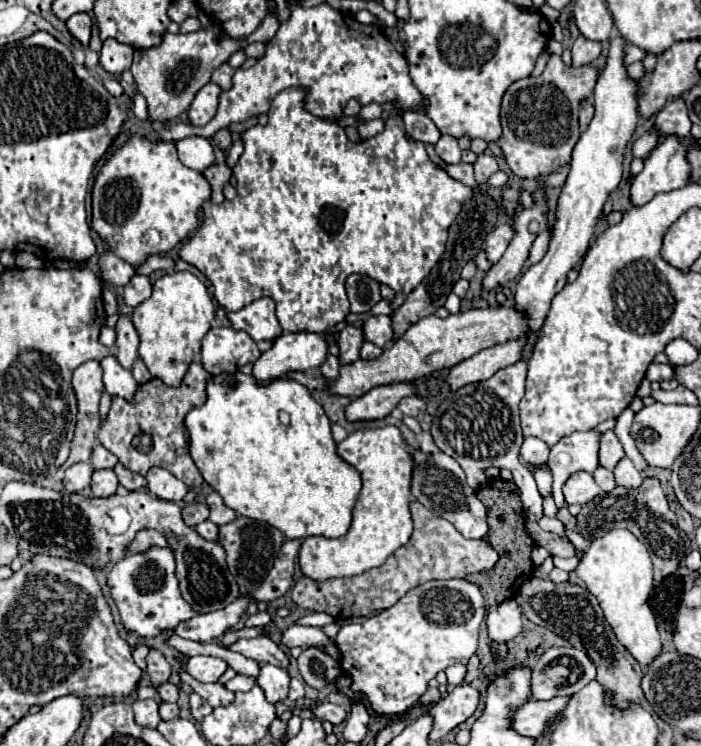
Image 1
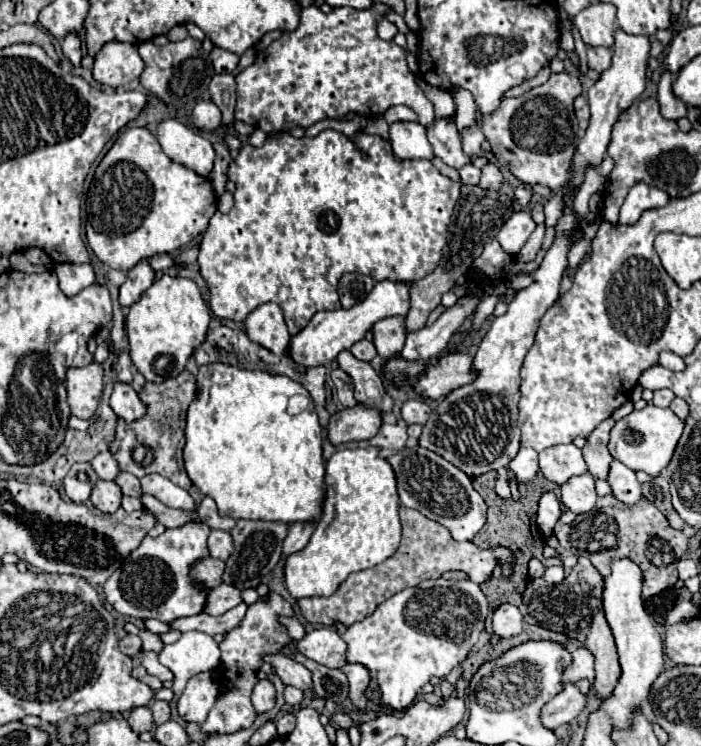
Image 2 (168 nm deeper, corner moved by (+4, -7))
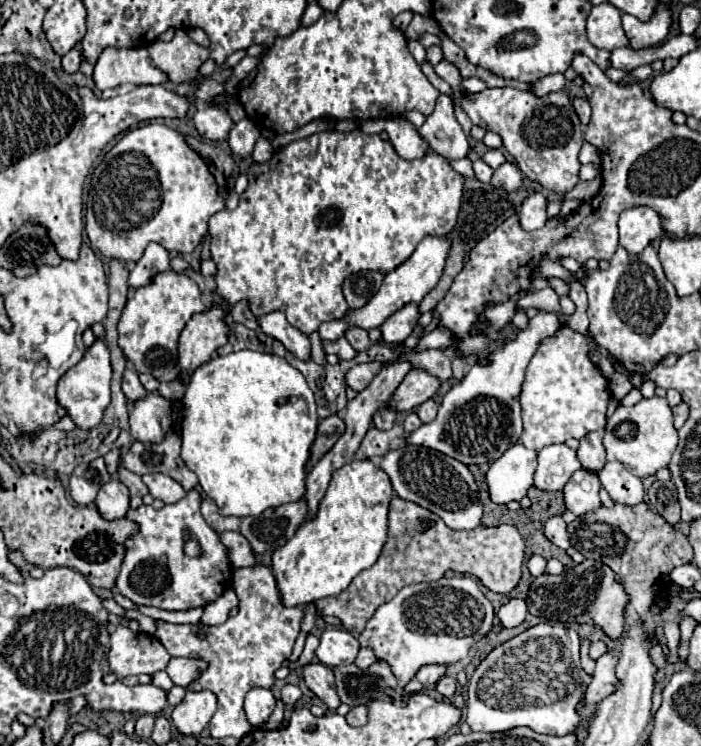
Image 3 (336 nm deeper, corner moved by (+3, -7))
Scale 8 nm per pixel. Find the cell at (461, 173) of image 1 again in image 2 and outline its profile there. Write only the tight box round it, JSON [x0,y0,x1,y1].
[460,163,480,185]

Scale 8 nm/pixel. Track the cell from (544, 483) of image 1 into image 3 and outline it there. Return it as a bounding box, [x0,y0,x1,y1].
[545,515,569,549]

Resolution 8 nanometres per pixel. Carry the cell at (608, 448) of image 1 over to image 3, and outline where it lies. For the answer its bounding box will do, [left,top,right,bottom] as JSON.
[577,429,607,473]

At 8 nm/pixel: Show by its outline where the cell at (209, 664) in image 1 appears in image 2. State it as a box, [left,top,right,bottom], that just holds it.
[178,671,218,723]

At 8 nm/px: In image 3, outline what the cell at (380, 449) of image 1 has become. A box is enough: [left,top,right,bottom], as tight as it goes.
[271,459,393,607]

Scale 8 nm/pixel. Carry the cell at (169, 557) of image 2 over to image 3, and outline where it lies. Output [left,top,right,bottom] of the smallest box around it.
[115,491,233,611]

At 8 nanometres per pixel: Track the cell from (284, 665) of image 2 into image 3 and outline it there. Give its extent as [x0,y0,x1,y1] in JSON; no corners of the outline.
[303,663,341,709]

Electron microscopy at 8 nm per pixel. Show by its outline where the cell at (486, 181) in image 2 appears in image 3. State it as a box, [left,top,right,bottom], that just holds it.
[491,161,525,191]

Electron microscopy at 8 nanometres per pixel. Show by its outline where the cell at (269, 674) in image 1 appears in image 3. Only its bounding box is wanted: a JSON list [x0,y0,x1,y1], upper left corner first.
[245,689,275,727]

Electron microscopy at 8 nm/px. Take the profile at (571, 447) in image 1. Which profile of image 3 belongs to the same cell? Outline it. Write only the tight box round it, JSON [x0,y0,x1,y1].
[535,445,581,491]

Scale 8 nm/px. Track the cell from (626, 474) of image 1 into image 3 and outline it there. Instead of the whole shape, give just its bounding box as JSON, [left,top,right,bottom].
[599,461,643,505]

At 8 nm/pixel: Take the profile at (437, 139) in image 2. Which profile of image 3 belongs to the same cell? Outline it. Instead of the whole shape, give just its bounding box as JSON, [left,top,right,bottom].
[417,95,469,159]

